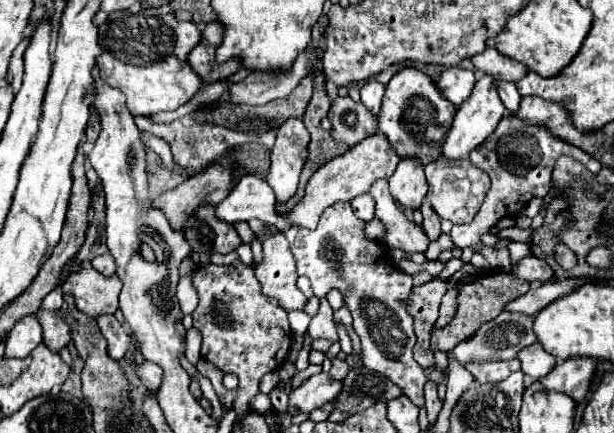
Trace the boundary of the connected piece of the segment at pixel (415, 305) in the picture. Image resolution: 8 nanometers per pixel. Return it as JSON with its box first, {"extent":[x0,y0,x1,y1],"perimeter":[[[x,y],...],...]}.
{"extent":[407,277,449,369],"perimeter":[[[433,277],[423,285],[415,285],[411,291],[411,301],[407,309],[411,309],[411,317],[415,321],[415,335],[417,345],[413,347],[413,359],[423,367],[431,369],[435,365],[433,351],[429,351],[431,329],[439,317],[439,303],[449,287],[449,281],[441,277]]]}

